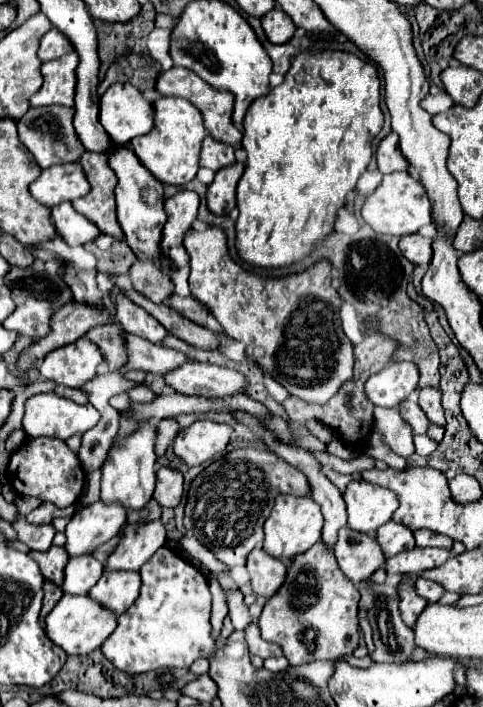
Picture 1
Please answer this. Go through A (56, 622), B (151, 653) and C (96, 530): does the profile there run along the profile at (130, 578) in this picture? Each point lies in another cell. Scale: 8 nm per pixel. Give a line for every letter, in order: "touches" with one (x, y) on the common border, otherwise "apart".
A: touches (101, 606)
B: touches (136, 598)
C: apart

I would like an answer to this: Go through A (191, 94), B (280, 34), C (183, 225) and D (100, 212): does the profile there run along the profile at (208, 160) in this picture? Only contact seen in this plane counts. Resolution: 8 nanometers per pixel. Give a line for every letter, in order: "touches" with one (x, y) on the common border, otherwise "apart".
A: touches (220, 141)
B: apart
C: apart
D: apart

